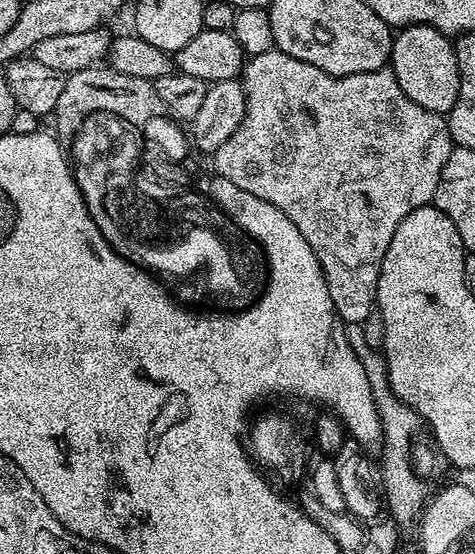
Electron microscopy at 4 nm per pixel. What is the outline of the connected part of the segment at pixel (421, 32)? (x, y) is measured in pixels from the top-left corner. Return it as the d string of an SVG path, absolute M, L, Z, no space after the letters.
M408 24L399 29L392 38L392 58L390 67L398 86L422 110L448 113L458 102L458 58L456 45L445 32L439 32L434 26L425 24Z

